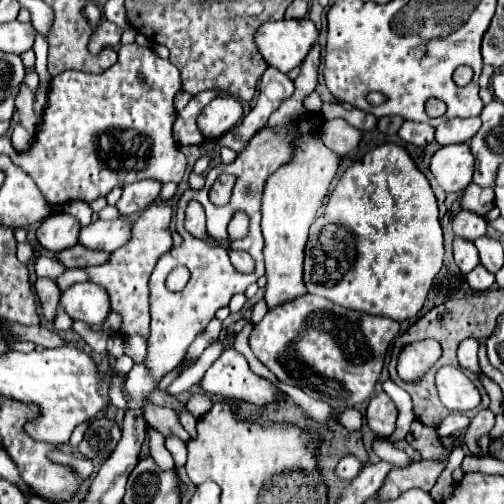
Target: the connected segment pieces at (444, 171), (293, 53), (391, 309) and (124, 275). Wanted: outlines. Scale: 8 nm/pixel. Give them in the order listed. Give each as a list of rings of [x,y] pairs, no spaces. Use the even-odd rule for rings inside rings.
[[[466,143],[444,145],[434,153],[430,171],[446,193],[464,191],[472,181],[474,155]]]
[[[282,19],[264,23],[256,33],[256,45],[268,65],[282,73],[300,67],[312,45],[318,41],[316,25],[304,19]]]
[[[384,143],[346,169],[328,197],[324,215],[310,225],[310,239],[304,255],[304,285],[308,293],[326,297],[346,309],[404,321],[422,309],[430,285],[442,267],[442,257],[442,227],[428,179],[404,147]],[[350,235],[354,237],[354,247],[348,245]]]
[[[158,201],[158,205],[150,205],[144,211],[140,211],[140,217],[134,223],[132,229],[132,239],[128,245],[120,247],[118,251],[112,253],[110,261],[98,267],[84,267],[86,275],[90,281],[100,283],[110,299],[112,299],[112,309],[122,315],[122,331],[120,335],[142,335],[148,339],[148,277],[152,275],[154,265],[158,259],[172,249],[172,235],[170,235],[170,221],[172,221],[172,207],[166,205],[166,201]]]

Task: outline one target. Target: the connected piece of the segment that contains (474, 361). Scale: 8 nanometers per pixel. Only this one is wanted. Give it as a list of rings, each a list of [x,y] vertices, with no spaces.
[[[464,339],[458,347],[458,361],[464,369],[472,371],[472,373],[478,373],[480,367],[478,367],[478,341],[476,339]]]

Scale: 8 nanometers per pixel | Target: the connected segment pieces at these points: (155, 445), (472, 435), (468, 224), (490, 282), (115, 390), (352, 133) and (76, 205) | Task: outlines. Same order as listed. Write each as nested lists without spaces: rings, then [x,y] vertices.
[[[146,423],[147,433],[149,436],[149,453],[150,456],[156,461],[157,465],[163,469],[168,470],[174,467],[174,460],[170,452],[165,447],[164,436],[152,429]]]
[[[490,409],[478,411],[478,415],[470,421],[470,425],[464,431],[464,443],[470,449],[474,449],[478,445],[478,439],[484,437],[484,435],[488,435],[492,427],[494,427],[494,413]]]
[[[460,211],[452,221],[452,229],[454,229],[456,237],[462,237],[468,241],[474,241],[476,237],[486,235],[486,227],[488,227],[486,219],[476,213],[470,213],[470,211]]]
[[[478,265],[472,273],[468,273],[466,275],[466,281],[468,281],[468,285],[476,291],[476,293],[480,293],[480,291],[488,291],[488,289],[492,289],[494,287],[494,275],[492,273],[488,273],[486,269],[484,269],[484,265]]]
[[[113,371],[112,373],[114,377],[108,389],[108,395],[110,398],[110,402],[111,404],[115,405],[116,407],[126,410],[127,403],[121,391],[121,387],[124,382],[123,377],[125,374],[119,373],[117,371]]]
[[[326,119],[322,123],[318,135],[326,143],[326,147],[332,149],[340,157],[354,151],[360,143],[360,137],[362,137],[360,129],[348,125],[344,119]]]
[[[70,201],[64,205],[64,211],[74,215],[82,225],[88,225],[90,223],[90,215],[92,215],[92,209],[88,203],[84,201]]]

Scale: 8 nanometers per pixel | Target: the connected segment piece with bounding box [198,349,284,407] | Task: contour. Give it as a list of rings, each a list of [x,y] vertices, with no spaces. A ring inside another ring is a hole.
[[[226,349],[204,373],[200,379],[200,389],[206,395],[222,395],[222,399],[230,403],[250,403],[256,407],[266,407],[272,403],[280,403],[284,399],[284,393],[268,379],[256,375],[250,367],[244,355],[240,355],[236,349]]]

